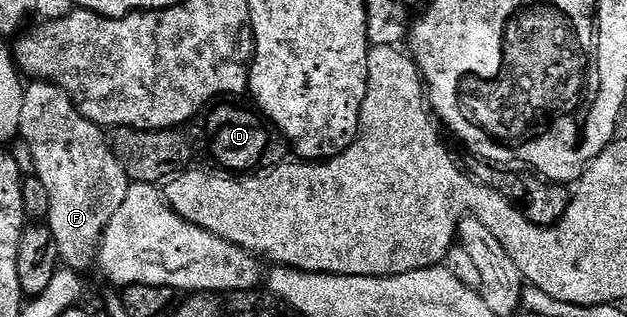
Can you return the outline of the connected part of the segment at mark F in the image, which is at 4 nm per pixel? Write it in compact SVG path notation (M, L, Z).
M34 82L25 89L18 130L21 139L26 140L31 147L32 158L35 160L34 176L44 184L44 189L48 190L48 227L56 238L61 263L70 270L83 270L82 268L88 267L89 264L91 267L98 258L102 231L106 229L108 222L112 222L132 183L126 177L124 166L120 166L116 158L113 143L101 126L93 124L80 114L80 110L63 88L49 82Z

